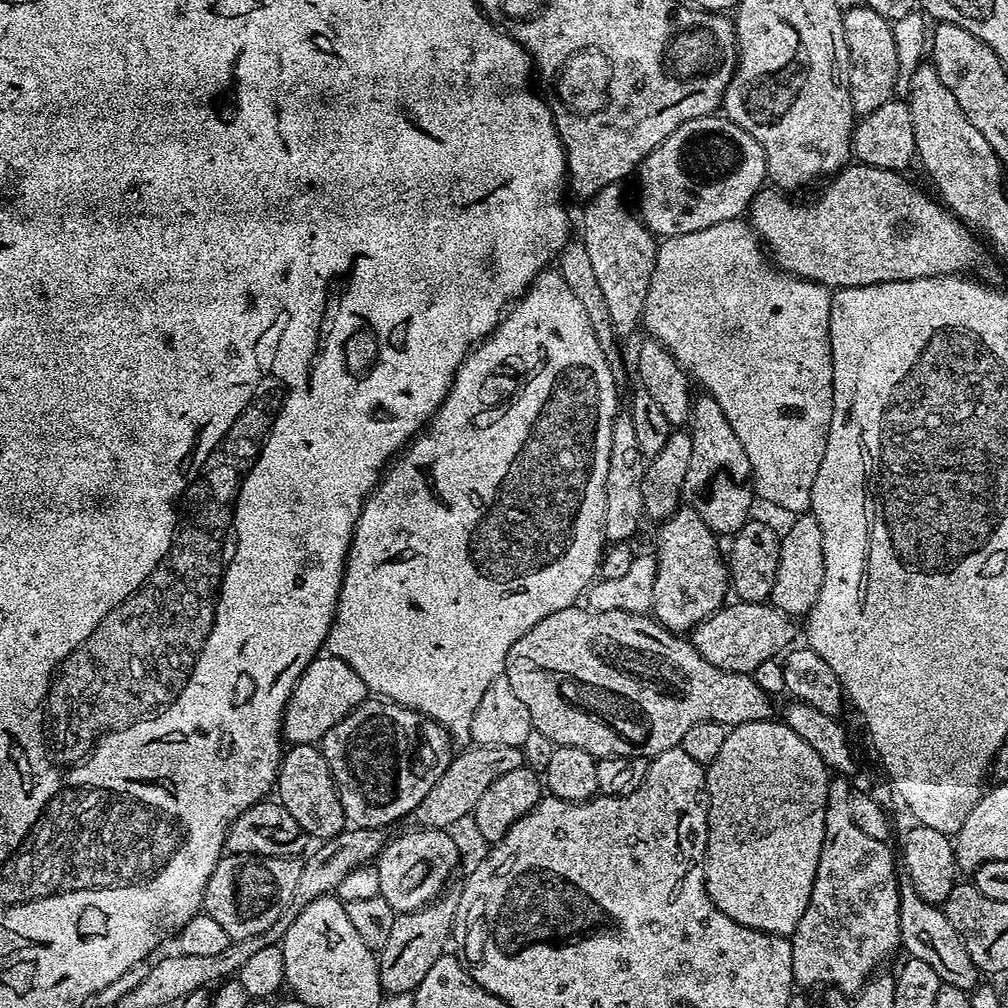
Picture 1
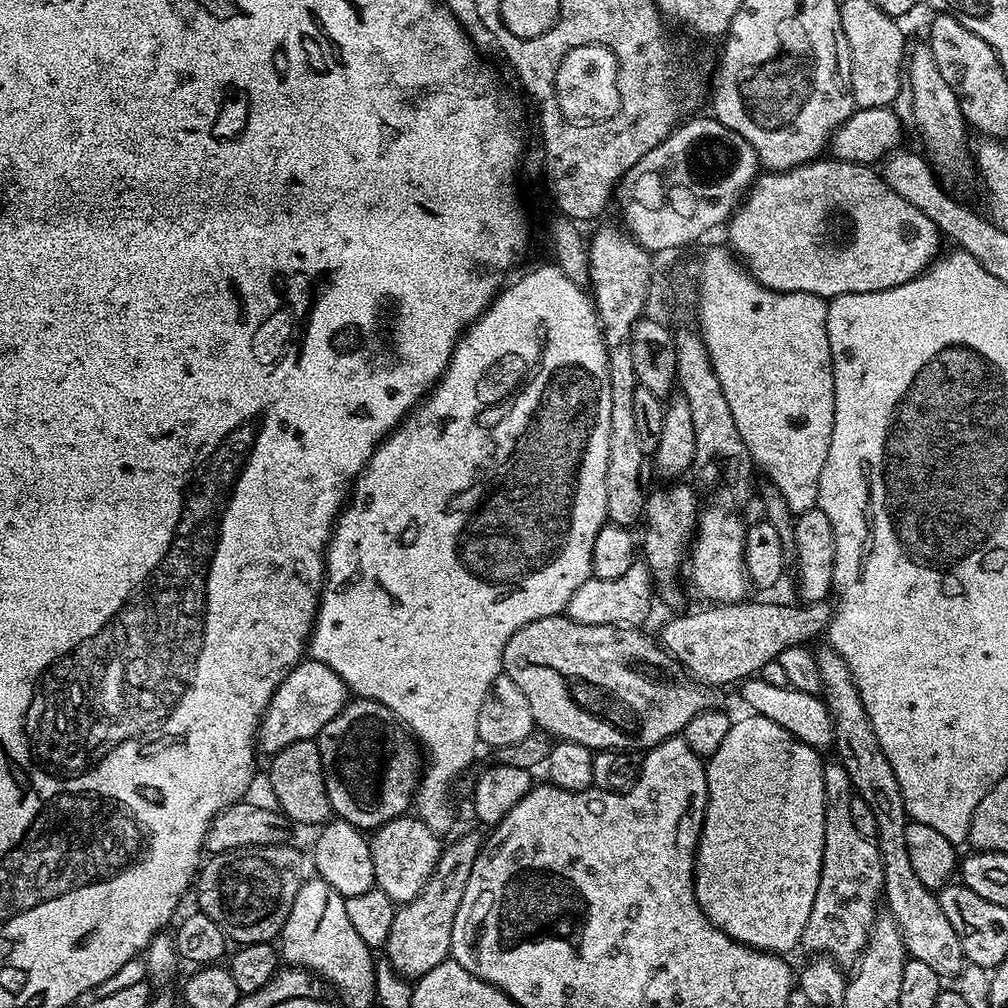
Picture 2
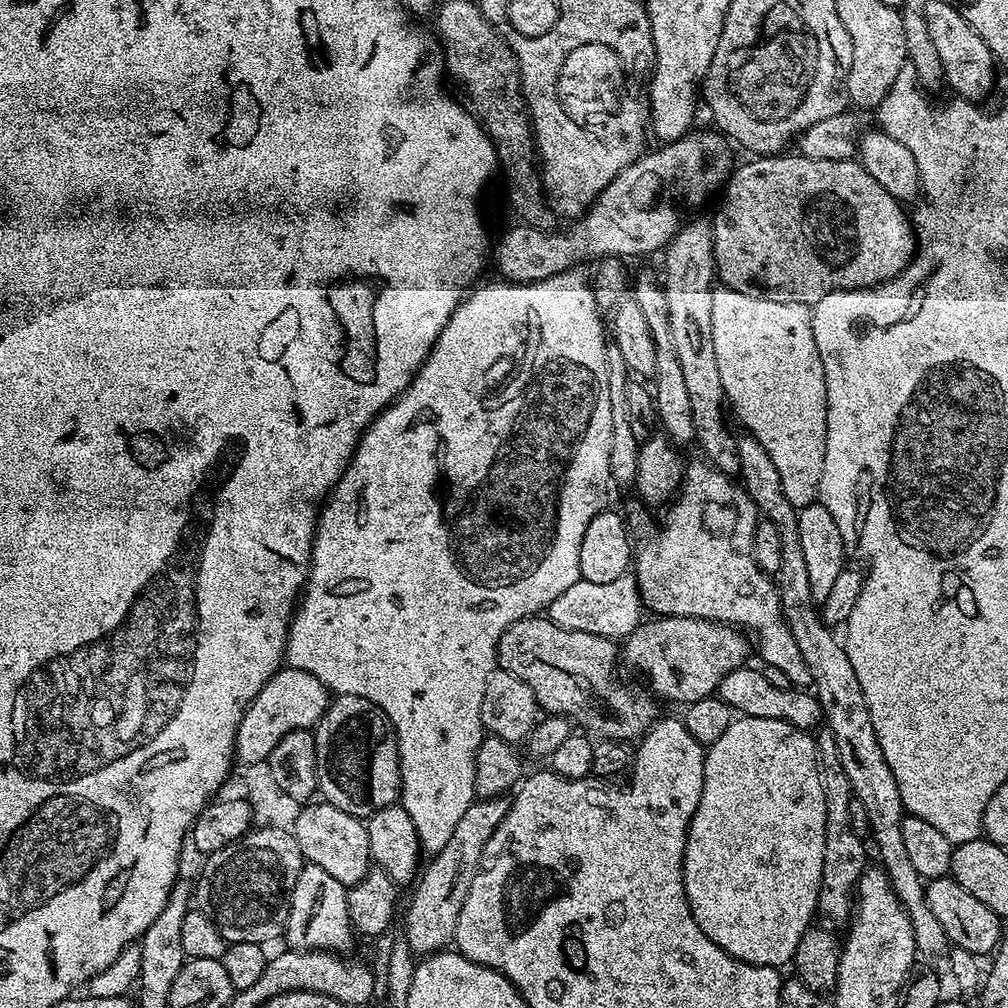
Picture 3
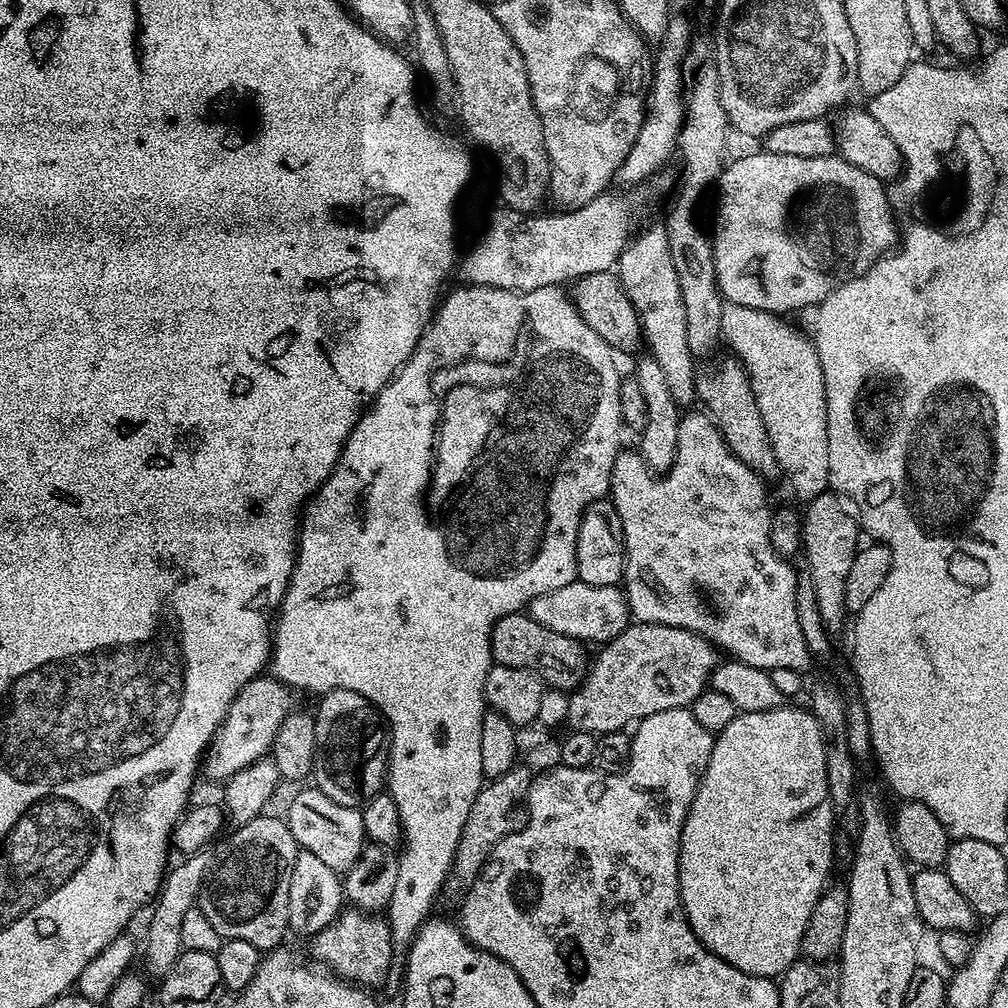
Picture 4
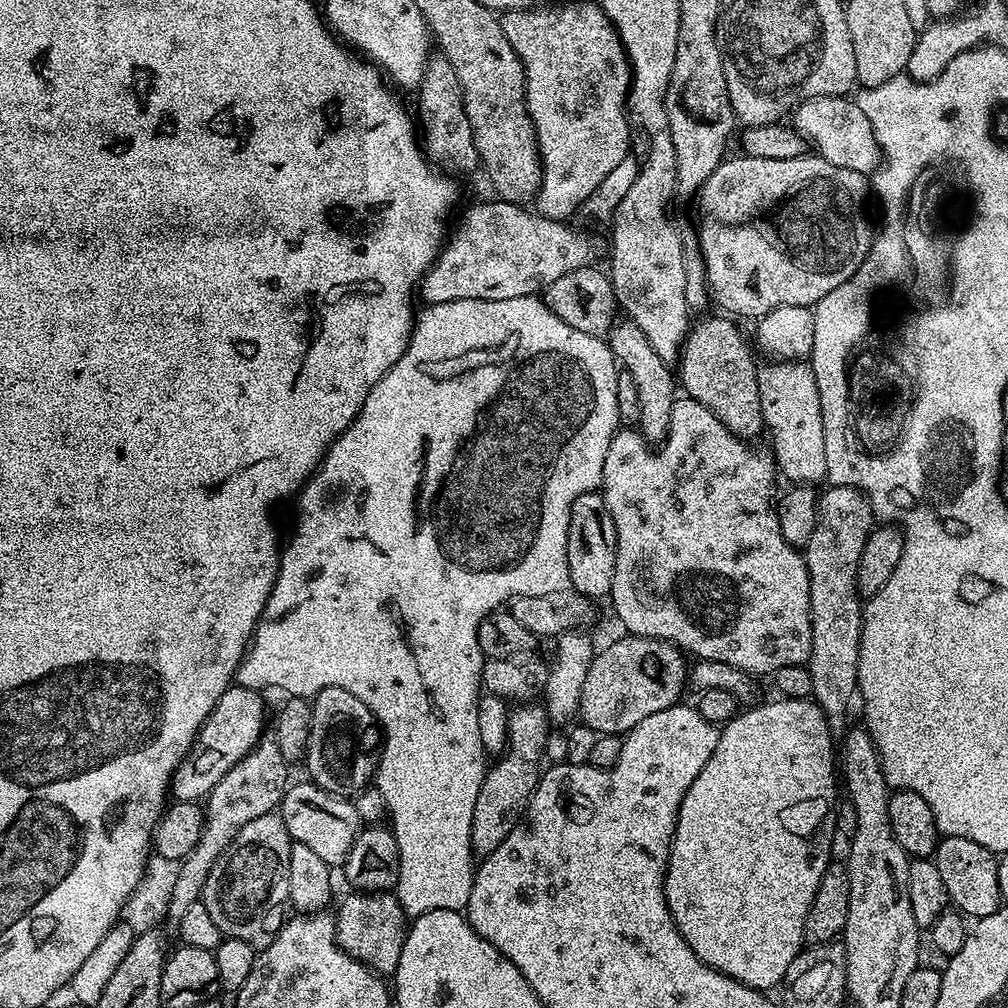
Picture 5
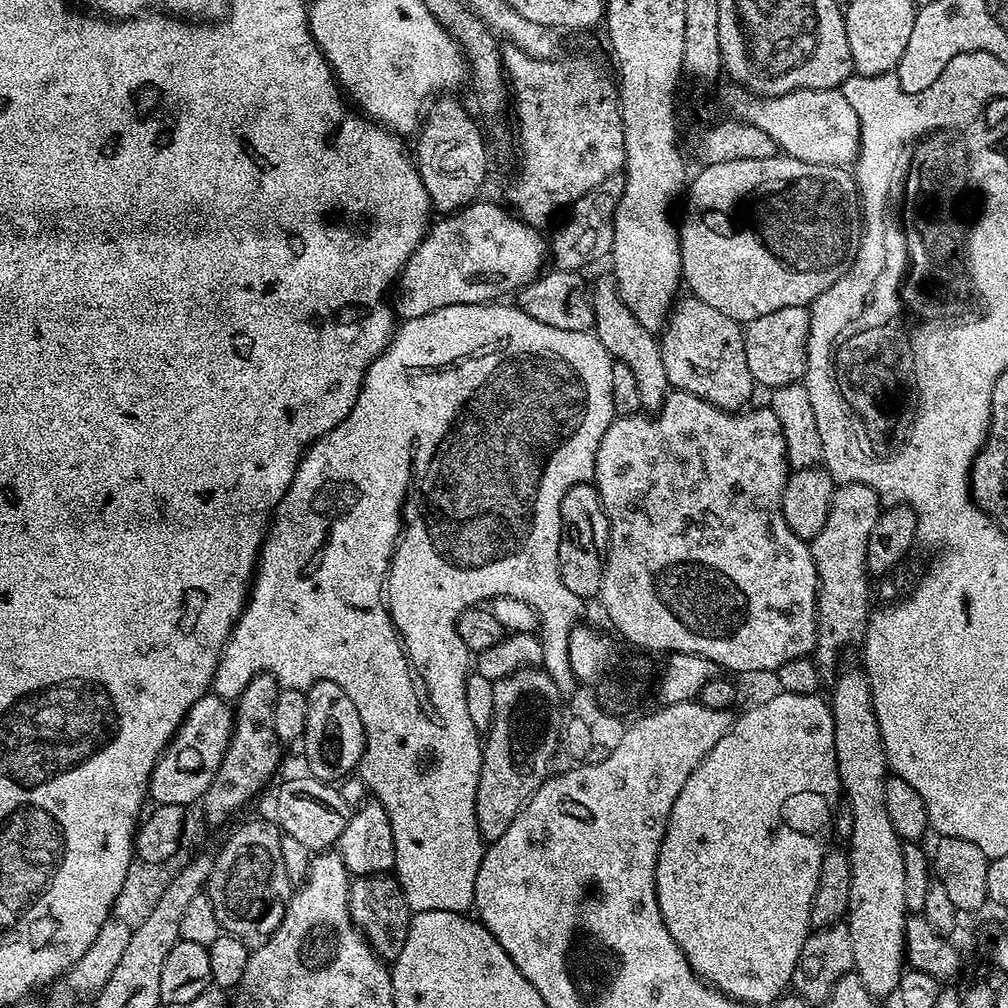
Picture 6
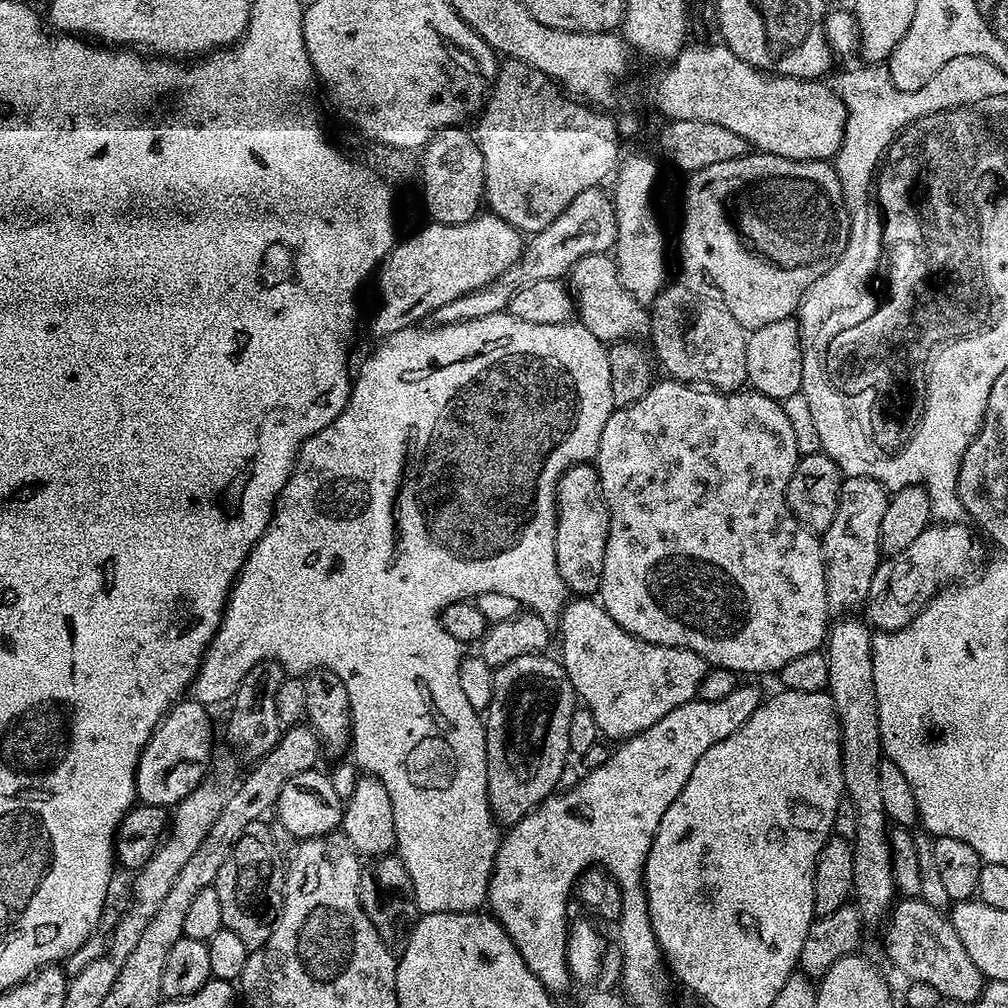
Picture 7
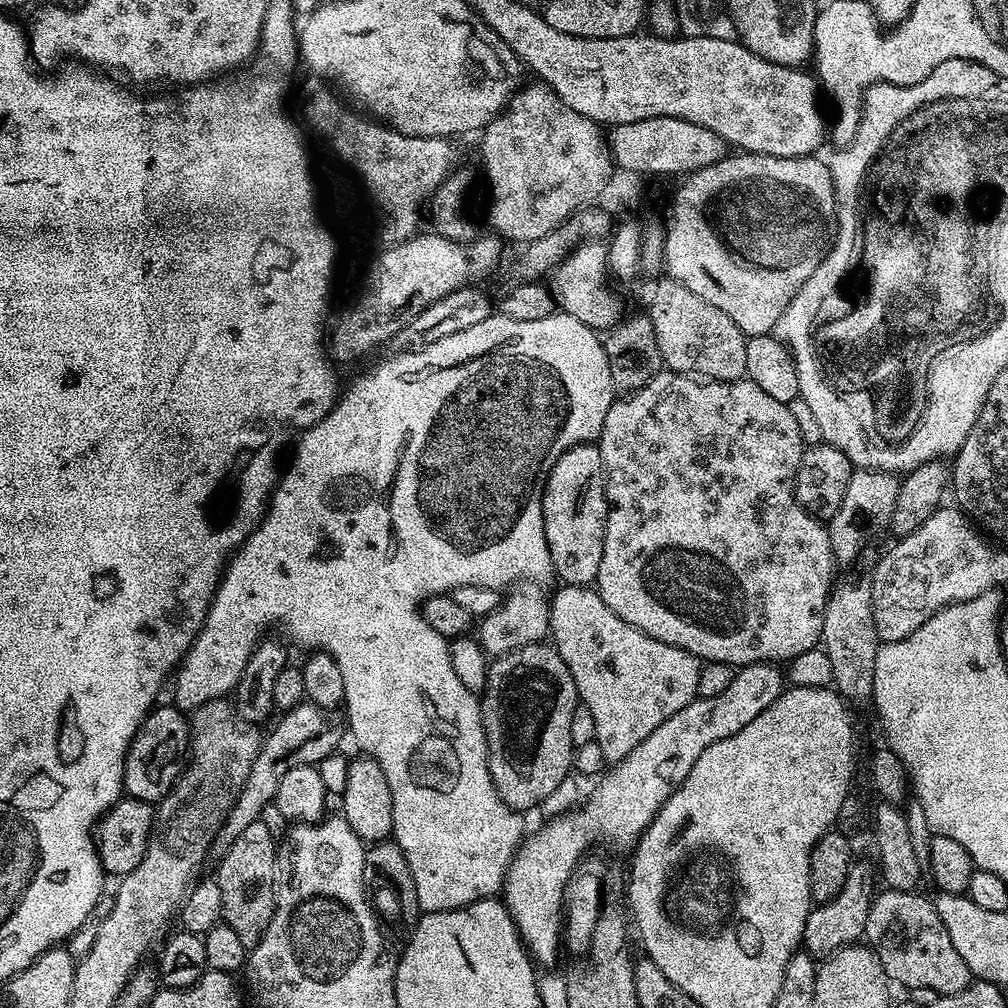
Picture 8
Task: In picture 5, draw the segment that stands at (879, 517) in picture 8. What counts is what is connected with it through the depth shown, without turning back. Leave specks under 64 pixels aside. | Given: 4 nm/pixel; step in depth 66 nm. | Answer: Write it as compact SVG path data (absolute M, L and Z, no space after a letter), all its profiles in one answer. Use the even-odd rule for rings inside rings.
M834 484L825 487L825 492L821 491L818 496L818 515L815 517L812 533L810 534L810 542L808 547L803 549L804 561L808 567L810 574L810 610L812 611L812 655L806 665L810 670L810 678L812 679L812 695L811 699L815 700L816 705L824 711L824 717L828 719L830 726L830 734L833 738L843 738L849 730L850 721L847 720L848 707L852 704L852 696L857 695L858 685L856 675L858 674L858 658L860 657L860 639L862 638L862 626L864 625L864 610L862 607L862 597L856 588L856 579L858 578L858 570L860 569L860 559L862 558L862 550L866 546L866 538L872 533L874 527L874 517L872 515L872 507L868 505L868 499L864 493L858 491L857 488L851 488L845 484Z

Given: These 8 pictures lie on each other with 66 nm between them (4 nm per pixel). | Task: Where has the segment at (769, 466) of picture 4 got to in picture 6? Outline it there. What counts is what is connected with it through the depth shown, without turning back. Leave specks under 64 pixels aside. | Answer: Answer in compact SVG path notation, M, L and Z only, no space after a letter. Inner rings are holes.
M686 296L682 300L673 307L660 336L660 353L669 385L719 408L743 409L756 390L746 359L743 327L739 321L696 297Z

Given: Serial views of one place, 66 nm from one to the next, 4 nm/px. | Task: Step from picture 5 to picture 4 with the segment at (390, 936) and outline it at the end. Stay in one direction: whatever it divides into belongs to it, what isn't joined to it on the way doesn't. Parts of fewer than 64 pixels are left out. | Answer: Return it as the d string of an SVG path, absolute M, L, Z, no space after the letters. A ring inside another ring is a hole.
M359 910L341 911L332 921L332 925L324 929L322 939L324 960L329 964L327 967L339 979L355 982L365 990L376 990L376 987L387 978L388 971L394 963L390 926L383 915Z

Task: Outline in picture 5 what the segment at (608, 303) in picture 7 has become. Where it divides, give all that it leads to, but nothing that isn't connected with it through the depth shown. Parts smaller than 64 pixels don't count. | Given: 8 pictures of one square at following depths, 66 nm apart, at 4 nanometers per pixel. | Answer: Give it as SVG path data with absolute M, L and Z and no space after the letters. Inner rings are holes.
M624 318L613 323L612 330L606 337L606 343L611 348L613 356L622 365L623 371L628 372L630 378L634 378L634 387L638 390L638 414L640 415L638 431L640 435L649 442L663 442L668 437L670 414L678 399L678 380L673 369L666 362L662 362L662 358L658 358L658 354L654 352L654 346L646 342L646 334L642 334L642 330L638 330L638 326L630 319Z

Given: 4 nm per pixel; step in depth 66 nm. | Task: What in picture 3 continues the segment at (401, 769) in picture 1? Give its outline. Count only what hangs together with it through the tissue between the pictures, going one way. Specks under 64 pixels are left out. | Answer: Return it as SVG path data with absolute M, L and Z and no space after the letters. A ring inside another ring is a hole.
M337 695L317 722L314 735L316 782L319 795L327 803L351 816L367 818L399 801L400 758L396 755L396 738L377 704L366 698Z

